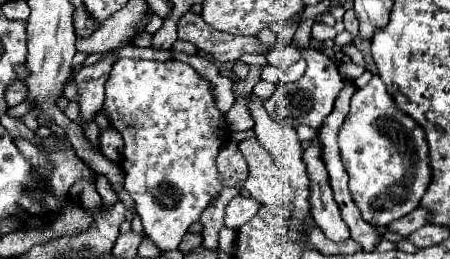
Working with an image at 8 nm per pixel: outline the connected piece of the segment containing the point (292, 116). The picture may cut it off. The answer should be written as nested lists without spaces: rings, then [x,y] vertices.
[[[305,48],[303,58],[307,60],[305,76],[299,82],[283,84],[283,98],[267,98],[265,110],[269,112],[269,116],[273,120],[277,120],[281,124],[287,124],[287,126],[307,124],[311,128],[319,128],[333,110],[333,102],[343,88],[343,78],[337,74],[335,62],[329,60],[325,54],[317,52],[315,48]]]

